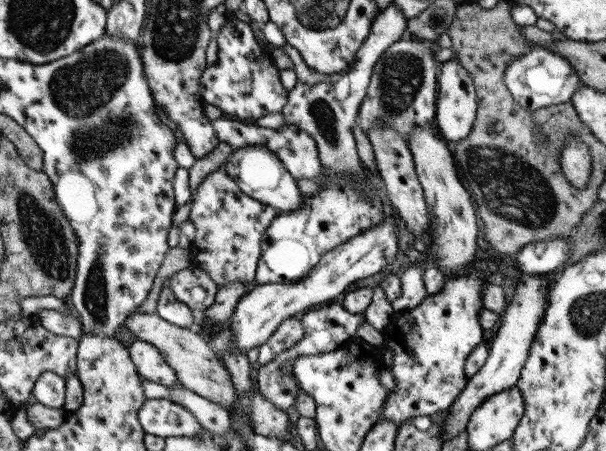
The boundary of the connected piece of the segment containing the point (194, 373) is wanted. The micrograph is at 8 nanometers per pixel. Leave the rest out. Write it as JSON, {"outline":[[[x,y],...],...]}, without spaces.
{"outline":[[[133,311],[131,315],[127,317],[124,326],[130,329],[138,340],[151,343],[158,348],[162,357],[175,371],[182,386],[212,403],[225,406],[226,410],[233,407],[233,403],[236,402],[233,379],[230,372],[222,365],[214,347],[206,339],[202,338],[194,329],[178,327],[178,325],[162,319],[157,312],[148,314]]]}

